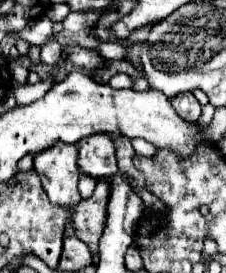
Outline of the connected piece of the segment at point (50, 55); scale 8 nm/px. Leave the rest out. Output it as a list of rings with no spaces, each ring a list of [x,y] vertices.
[[[50,40],[50,42],[46,42],[46,44],[42,46],[40,60],[42,60],[44,64],[54,66],[54,64],[60,62],[60,54],[62,54],[62,46],[60,46],[56,40]]]

